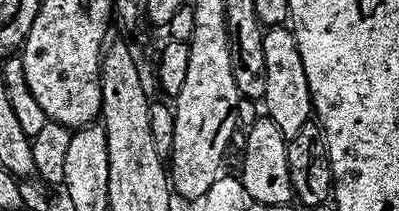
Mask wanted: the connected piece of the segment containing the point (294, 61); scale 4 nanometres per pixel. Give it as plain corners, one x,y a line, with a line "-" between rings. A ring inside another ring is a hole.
272,26
267,29
262,38
262,54
266,58
266,90
262,97
262,108
266,111
267,119
274,122
274,126
278,126
278,130
282,130
285,138
291,138
298,134
298,130
302,130
302,126
306,126
314,116
312,110
312,95
310,94
310,82
306,82
306,69
302,66
302,54
298,54
298,42
294,38
291,27
288,26

